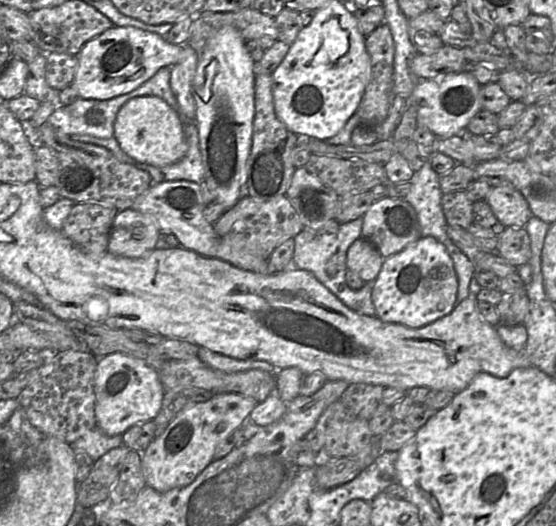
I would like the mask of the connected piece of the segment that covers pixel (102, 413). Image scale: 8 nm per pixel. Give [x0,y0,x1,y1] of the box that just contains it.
[93,353,164,436]

